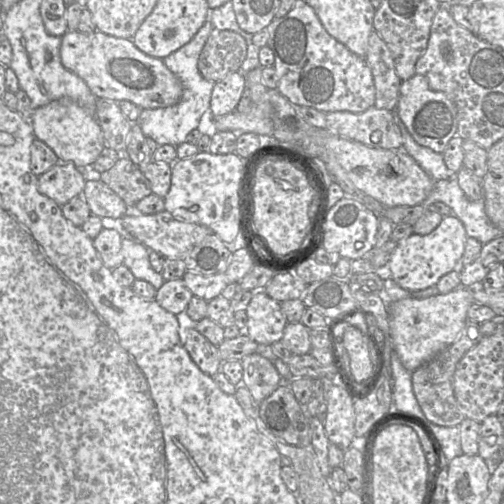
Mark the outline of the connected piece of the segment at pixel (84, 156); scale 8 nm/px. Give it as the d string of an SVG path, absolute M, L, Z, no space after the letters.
M56 100L38 107L30 122L35 138L49 146L59 162L73 163L81 170L89 170L104 148L104 138L95 120L76 102Z

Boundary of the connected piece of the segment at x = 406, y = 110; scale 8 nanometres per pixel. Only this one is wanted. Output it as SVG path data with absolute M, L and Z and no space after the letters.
M419 73L401 82L396 111L413 139L436 153L442 154L449 141L457 135L457 114L453 102L443 92L431 89L427 78Z

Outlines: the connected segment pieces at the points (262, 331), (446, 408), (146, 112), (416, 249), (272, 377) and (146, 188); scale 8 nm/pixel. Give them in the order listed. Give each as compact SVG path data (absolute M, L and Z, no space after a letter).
M264 290L254 292L246 313L248 321L243 333L255 342L272 345L282 339L288 321L280 302L269 297Z
M467 320L460 336L452 345L412 372L412 389L420 409L435 425L459 426L466 418L454 395L453 376L460 359L483 338L480 324Z
M209 8L207 19L195 36L187 44L162 59L166 67L180 80L183 87L182 96L172 106L141 109L136 121L145 137L152 138L159 145L178 146L183 143L186 136L200 125L203 114L210 108L215 82L206 80L201 75L198 70L198 59L212 29Z
M455 215L445 216L431 233L427 235L413 233L400 240L386 265L386 275L408 291L435 287L442 276L460 266L467 238L462 222Z
M252 353L241 359L243 382L253 399L260 403L284 382L273 363L266 357Z
M121 155L109 170L100 174L100 179L113 190L129 209L152 193L146 176L126 155Z

